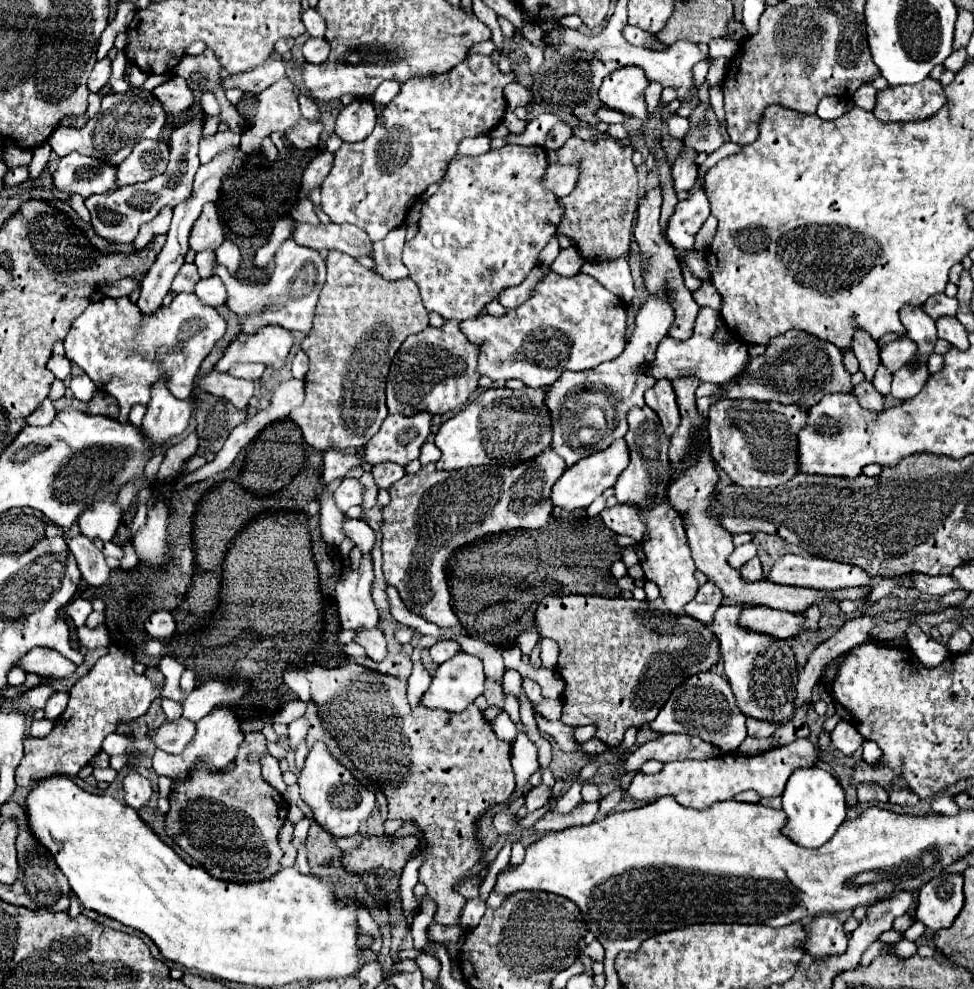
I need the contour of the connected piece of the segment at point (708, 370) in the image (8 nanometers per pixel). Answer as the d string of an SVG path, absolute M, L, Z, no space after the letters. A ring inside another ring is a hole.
M701 308L699 316L695 320L693 336L689 340L661 340L657 348L655 362L651 364L651 376L655 378L669 378L675 380L679 376L697 376L703 382L715 382L715 384L725 384L727 380L733 380L743 372L749 354L747 354L747 344L737 342L737 344L717 344L715 342L715 322L719 314L711 308Z

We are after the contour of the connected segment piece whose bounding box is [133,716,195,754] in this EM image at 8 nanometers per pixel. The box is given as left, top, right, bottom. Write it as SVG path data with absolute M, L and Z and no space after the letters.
M181 716L179 720L165 720L153 734L133 742L133 750L137 748L145 752L147 748L159 748L169 754L179 754L187 748L193 736L195 736L195 722Z

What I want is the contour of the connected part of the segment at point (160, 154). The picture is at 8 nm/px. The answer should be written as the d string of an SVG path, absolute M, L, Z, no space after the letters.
M141 140L133 152L119 164L119 180L115 188L145 182L167 168L169 146L163 140Z

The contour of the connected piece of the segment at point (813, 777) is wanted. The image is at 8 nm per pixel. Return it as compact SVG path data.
M817 766L813 768L797 768L785 786L783 792L783 810L787 814L787 826L785 834L807 848L819 848L827 840L833 838L837 828L847 818L847 804L845 804L845 790L839 784L839 780L829 774L827 770L821 770Z

